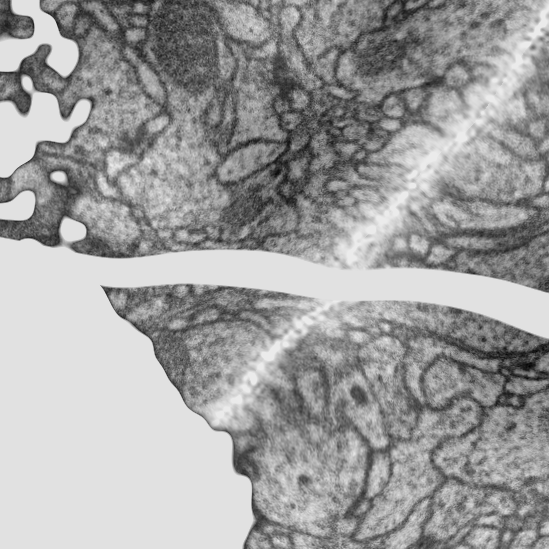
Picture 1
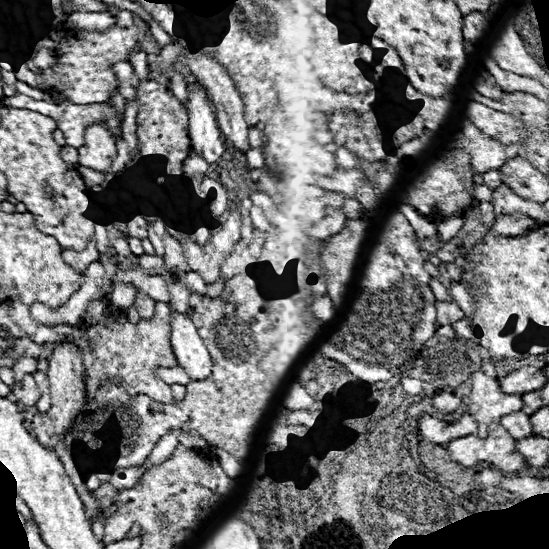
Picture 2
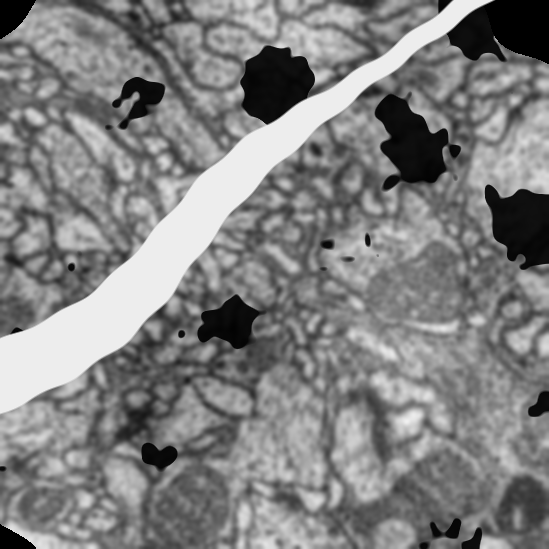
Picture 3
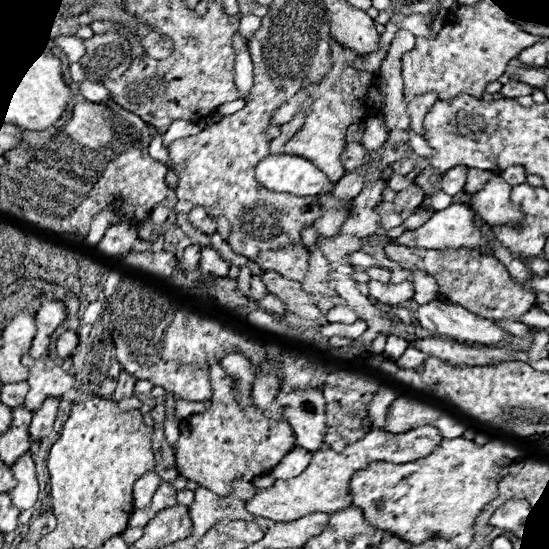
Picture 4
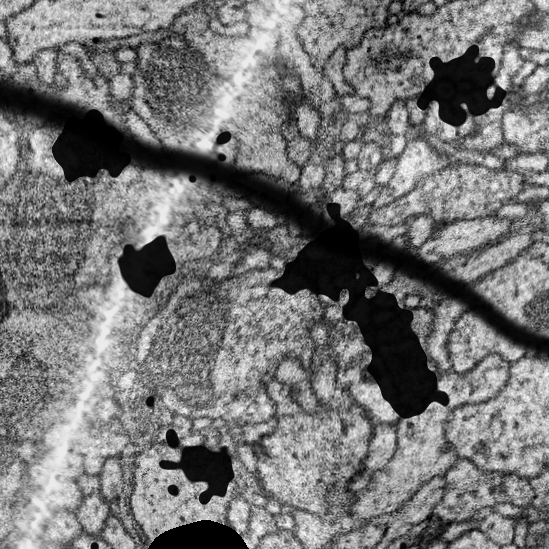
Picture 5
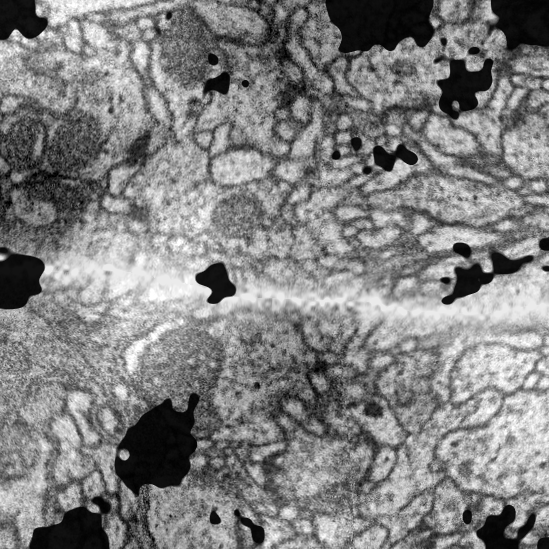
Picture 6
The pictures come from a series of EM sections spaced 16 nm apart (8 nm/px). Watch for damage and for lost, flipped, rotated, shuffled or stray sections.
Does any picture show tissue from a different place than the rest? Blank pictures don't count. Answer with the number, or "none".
none

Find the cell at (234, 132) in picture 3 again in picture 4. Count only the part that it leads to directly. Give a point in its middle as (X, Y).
(351, 393)

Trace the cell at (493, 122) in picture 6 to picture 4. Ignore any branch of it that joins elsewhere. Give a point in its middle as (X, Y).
(543, 210)

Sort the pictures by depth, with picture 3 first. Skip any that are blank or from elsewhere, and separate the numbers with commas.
3, 1, 4, 5, 2, 6

